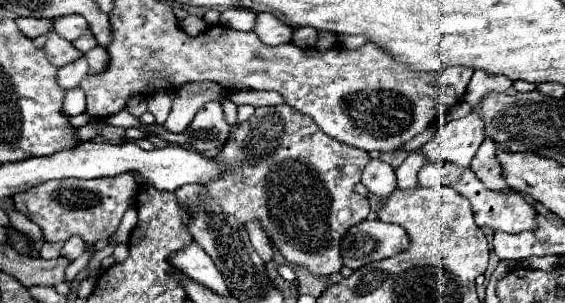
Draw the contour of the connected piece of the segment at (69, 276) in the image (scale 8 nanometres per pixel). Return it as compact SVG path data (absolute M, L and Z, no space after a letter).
M86 244L86 250L80 258L74 260L65 271L65 282L70 283L76 275L82 270L83 267L89 262L94 249L93 244Z

